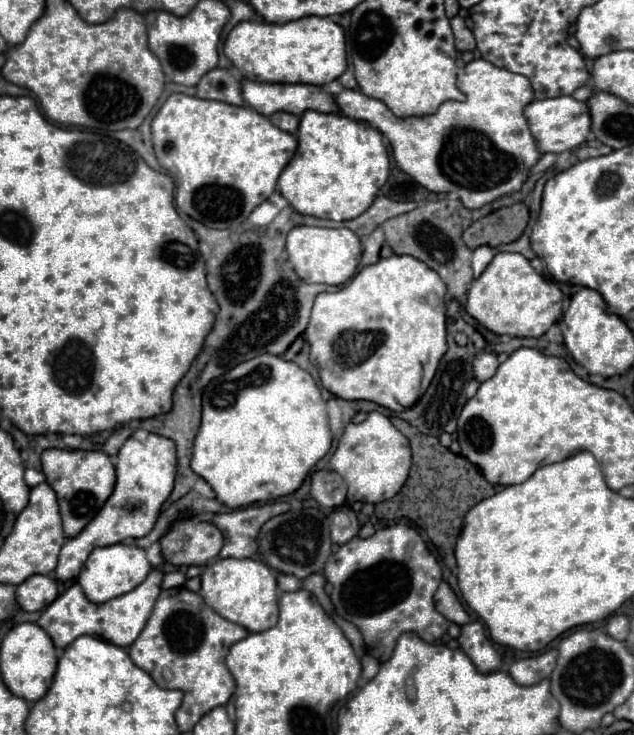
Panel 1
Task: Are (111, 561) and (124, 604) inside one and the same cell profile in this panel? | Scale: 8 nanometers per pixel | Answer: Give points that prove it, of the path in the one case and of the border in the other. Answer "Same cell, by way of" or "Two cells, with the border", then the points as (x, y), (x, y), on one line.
Two cells, with the border (75, 581), (84, 589), (85, 595), (91, 601), (105, 602), (135, 589), (137, 585), (140, 585), (147, 578), (152, 569)

